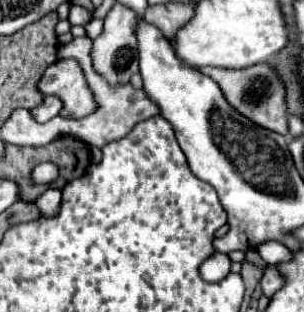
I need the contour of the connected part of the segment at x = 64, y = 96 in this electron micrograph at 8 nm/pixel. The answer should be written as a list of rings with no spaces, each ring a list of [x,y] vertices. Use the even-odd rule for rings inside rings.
[[[56,61],[50,65],[38,83],[38,91],[58,97],[62,101],[60,117],[66,119],[82,119],[96,109],[76,61]]]

